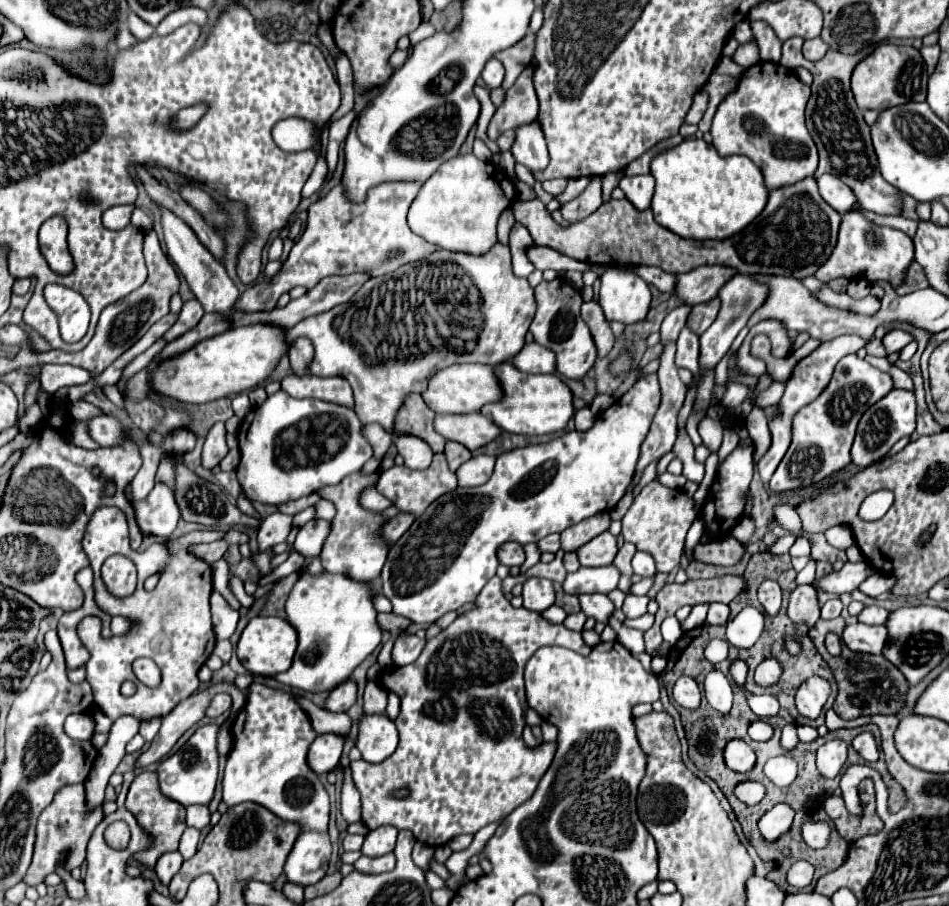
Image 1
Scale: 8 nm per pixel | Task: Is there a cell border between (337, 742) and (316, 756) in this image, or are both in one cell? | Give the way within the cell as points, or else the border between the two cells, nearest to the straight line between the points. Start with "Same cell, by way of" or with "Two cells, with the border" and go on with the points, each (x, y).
Same cell, by way of (326, 749)

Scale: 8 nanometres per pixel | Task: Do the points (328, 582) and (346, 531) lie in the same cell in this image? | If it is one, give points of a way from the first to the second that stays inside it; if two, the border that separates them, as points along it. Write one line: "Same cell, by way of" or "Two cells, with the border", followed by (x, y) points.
Two cells, with the border (324, 570), (331, 573), (347, 574), (349, 577), (355, 578), (357, 581), (377, 581)

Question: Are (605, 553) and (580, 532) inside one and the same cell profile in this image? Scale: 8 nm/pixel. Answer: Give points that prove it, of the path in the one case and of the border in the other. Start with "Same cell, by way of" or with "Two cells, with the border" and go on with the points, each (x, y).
Two cells, with the border (577, 552), (585, 543), (608, 531)

